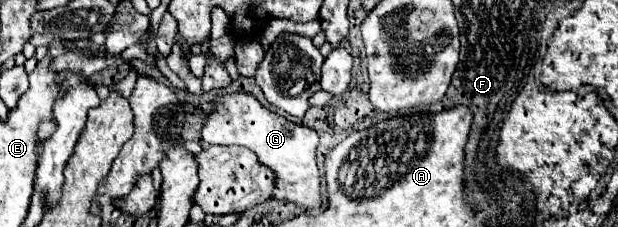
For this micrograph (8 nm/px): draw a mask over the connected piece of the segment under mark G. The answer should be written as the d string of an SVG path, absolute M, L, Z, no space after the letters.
M249 93L217 95L213 107L215 111L207 117L207 123L203 127L205 145L243 145L251 149L263 165L277 173L273 197L287 199L307 209L317 209L321 205L321 177L315 159L319 135L313 129L305 125L295 125L285 117L265 109Z

